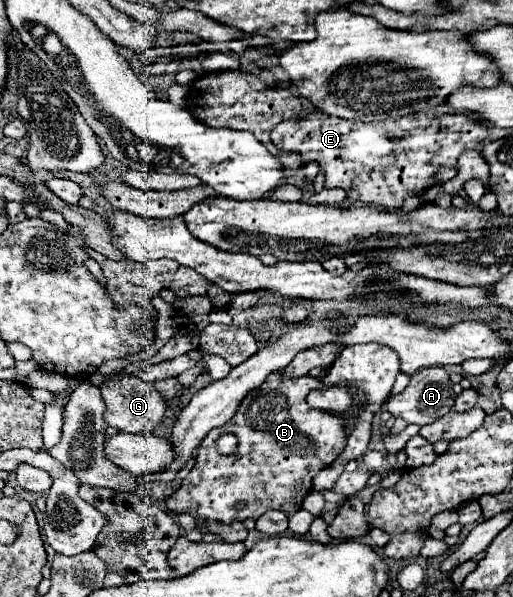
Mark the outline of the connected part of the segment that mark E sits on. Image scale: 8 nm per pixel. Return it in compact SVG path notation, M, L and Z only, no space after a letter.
M322 111L310 113L308 117L284 121L270 133L274 145L286 153L300 153L302 165L316 161L320 171L324 173L324 187L334 189L340 187L346 191L346 205L354 205L362 201L366 205L374 205L380 209L402 209L404 199L410 195L420 195L434 185L442 185L444 181L436 179L434 175L440 167L456 167L458 157L466 149L478 149L480 141L488 137L488 127L478 121L478 117L470 115L442 115L442 117L426 117L426 115L404 115L396 119L376 121L376 123L360 123L360 121L346 121Z

